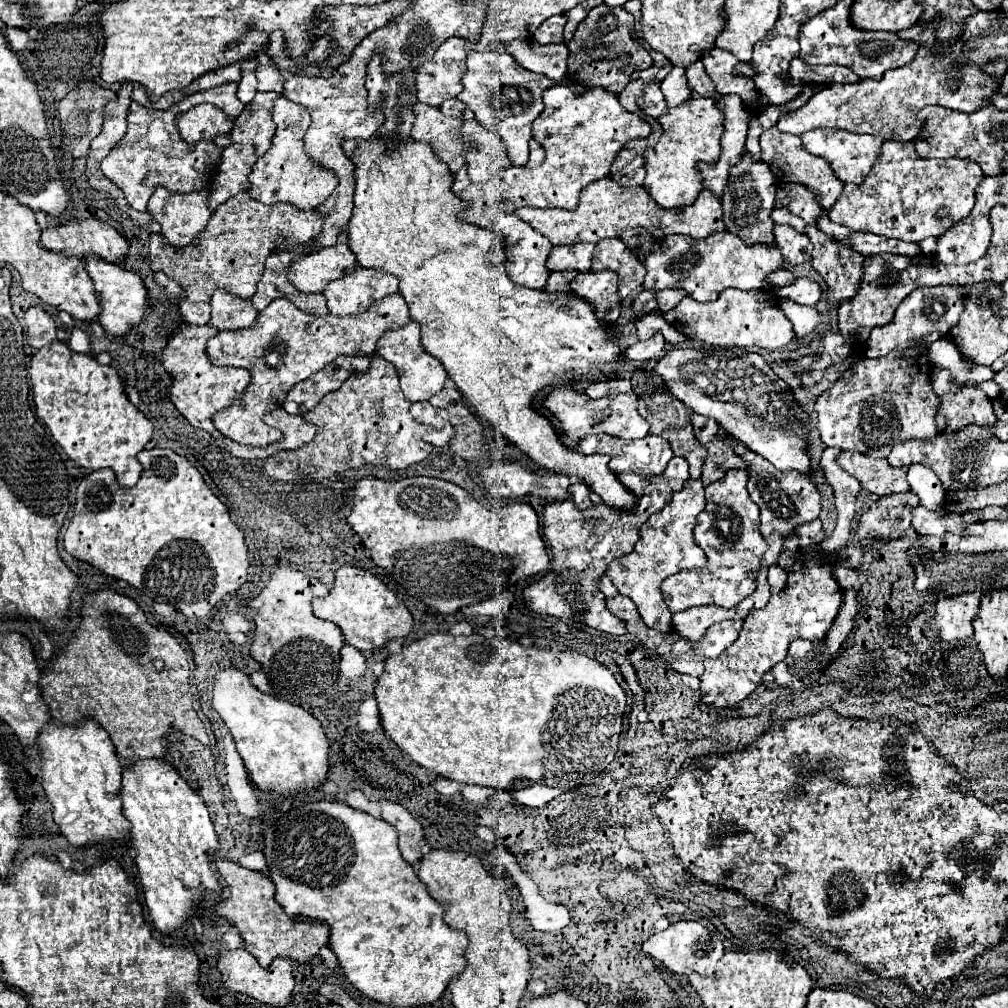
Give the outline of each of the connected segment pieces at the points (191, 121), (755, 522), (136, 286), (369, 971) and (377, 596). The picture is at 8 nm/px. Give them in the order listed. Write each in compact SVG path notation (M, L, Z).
M200 105L178 117L178 131L188 143L214 141L220 135L228 135L234 127L234 119L230 119L220 107Z
M730 469L724 479L706 487L706 509L698 515L694 527L696 543L706 551L706 565L700 569L684 569L662 581L662 595L672 613L696 605L736 607L756 589L756 575L768 543L760 533L760 513L746 491L748 473Z
M84 257L86 261L86 271L90 273L92 281L94 281L94 289L96 289L96 295L100 299L100 315L98 315L98 321L100 325L104 327L106 333L110 335L124 335L128 333L148 311L148 297L146 297L146 287L142 283L142 279L132 273L132 271L126 271L124 267L120 267L118 263L108 263L100 257Z
M304 801L294 817L282 817L282 813L278 813L274 807L270 809L272 821L264 827L264 855L266 855L266 863L268 863L268 875L276 885L276 901L284 907L284 911L294 917L294 915L302 915L302 917L310 917L316 921L326 921L330 925L330 949L334 951L334 955L338 957L340 967L344 969L346 979L358 989L362 991L366 997L374 999L374 1001L382 1001L388 1003L392 1007L414 1007L414 1005L424 1005L424 1003L434 1003L436 999L440 999L440 995L444 993L448 981L458 975L458 971L464 969L464 949L468 943L468 937L464 931L458 931L450 925L444 923L444 911L448 907L448 903L438 903L430 893L428 887L416 877L412 865L400 855L398 851L398 835L396 829L386 823L384 819L376 819L370 813L352 809L350 805L346 805L344 801Z
M344 565L336 571L336 581L330 595L312 603L312 609L316 617L342 627L346 643L360 651L372 651L390 639L406 637L414 625L404 601L392 589L388 589L388 585L378 575L352 565Z

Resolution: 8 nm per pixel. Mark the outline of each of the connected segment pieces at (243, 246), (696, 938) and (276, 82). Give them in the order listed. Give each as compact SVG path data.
M244 191L218 205L212 215L214 239L200 237L198 245L192 243L184 249L164 243L160 233L150 235L150 265L152 271L162 271L170 279L178 281L186 289L186 299L180 305L180 313L186 323L208 325L210 321L210 297L216 289L224 289L240 299L250 299L256 291L256 283L264 271L264 261L272 253L272 239L276 235L290 235L292 243L304 243L320 231L320 215L316 211L302 211L290 203L262 205L252 201Z
M676 921L668 929L648 937L644 941L642 949L652 959L658 959L660 963L664 963L664 967L668 971L672 971L672 973L686 973L686 975L690 975L694 971L700 973L700 975L712 975L712 971L716 969L716 963L724 955L724 945L718 939L718 935L708 931L698 921Z
M262 61L256 69L256 77L258 77L258 87L256 87L258 91L282 93L284 75L280 73L280 69L272 61Z

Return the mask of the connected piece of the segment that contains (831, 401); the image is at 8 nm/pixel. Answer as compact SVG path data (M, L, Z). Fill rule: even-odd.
M904 349L904 351L896 351L892 355L886 355L886 357L878 357L878 359L868 359L868 357L860 357L856 359L848 369L846 373L834 383L832 389L824 391L818 399L816 399L816 411L818 411L818 429L820 429L820 437L822 441L828 445L828 447L840 447L844 451L858 451L858 453L866 453L866 455L876 455L876 457L888 457L892 447L900 441L908 441L908 439L918 439L918 441L926 441L926 439L932 439L936 437L936 421L934 421L934 415L936 415L936 409L940 405L940 399L936 397L936 393L932 391L932 385L930 385L930 379L928 379L928 359L924 359L924 351L926 349Z

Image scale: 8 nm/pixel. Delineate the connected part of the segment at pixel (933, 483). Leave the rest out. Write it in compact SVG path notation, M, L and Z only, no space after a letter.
M910 465L908 469L908 485L910 491L914 491L920 497L920 503L930 509L930 511L938 511L944 507L944 497L946 491L942 487L942 483L938 481L938 477L932 473L932 469L928 469L924 465Z

